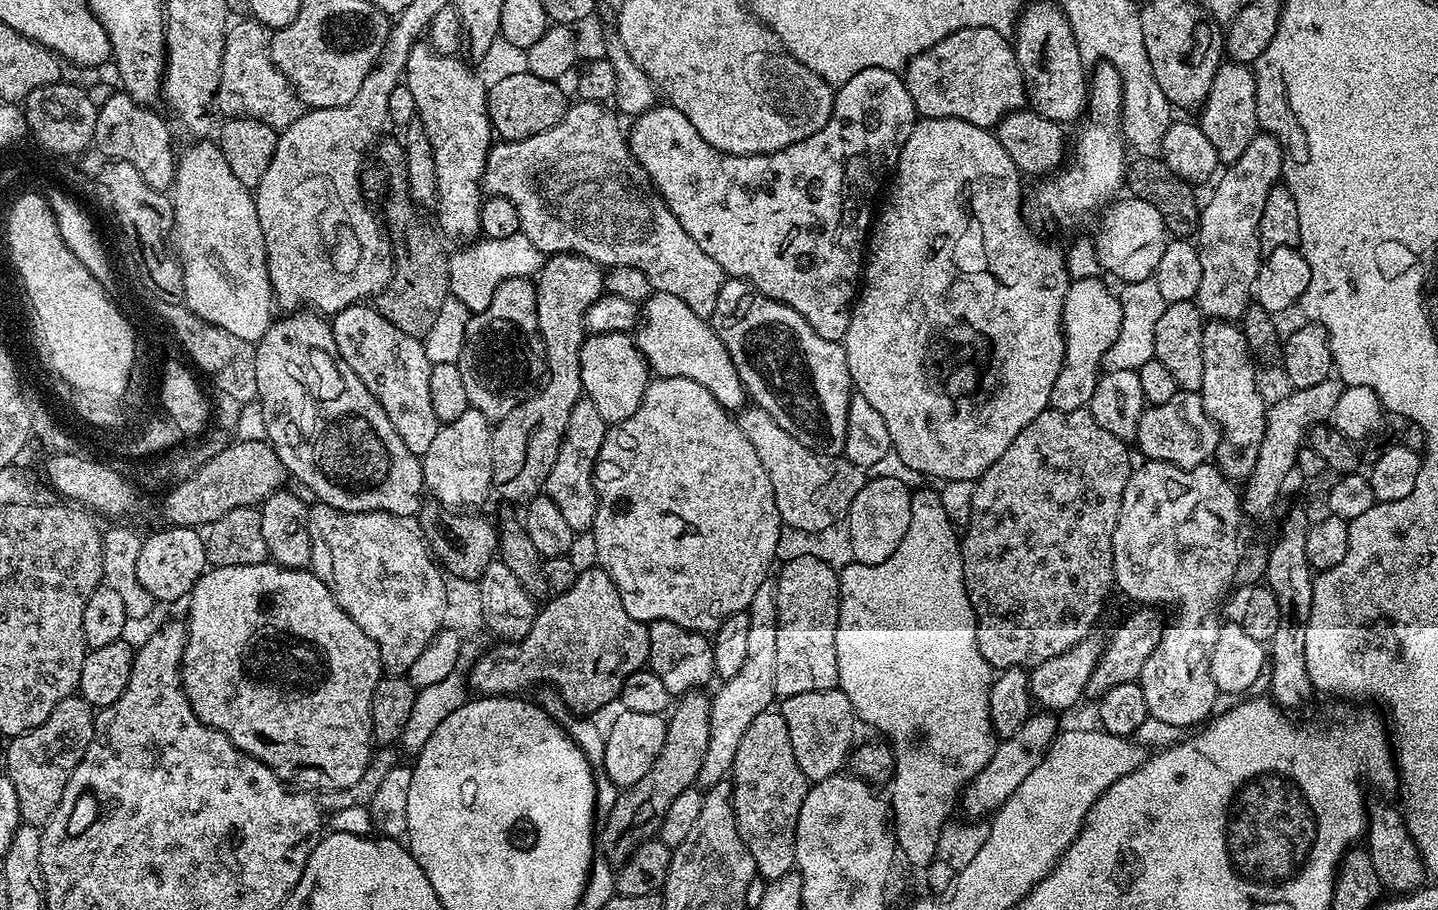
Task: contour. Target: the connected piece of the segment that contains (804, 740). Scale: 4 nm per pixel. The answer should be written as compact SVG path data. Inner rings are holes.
M840 687L830 690L810 690L810 694L785 696L779 701L778 711L782 714L782 718L786 718L786 730L790 730L790 746L794 746L794 758L798 758L798 766L809 782L830 778L843 769L840 768L843 764L845 767L854 748L852 735L856 732L858 717L852 711L850 698L846 698L846 694Z

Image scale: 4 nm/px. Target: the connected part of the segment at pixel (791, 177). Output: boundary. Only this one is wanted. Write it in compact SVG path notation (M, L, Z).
M885 68L862 70L858 74L854 74L854 78L850 78L850 82L839 85L835 89L835 93L836 101L832 107L830 122L826 122L826 126L822 126L822 130L818 130L818 134L810 134L810 138L802 138L802 142L794 142L777 152L735 156L729 152L718 150L714 146L710 146L710 142L706 142L706 138L702 138L702 134L698 134L698 130L694 130L694 126L690 126L690 118L686 118L686 114L682 114L682 110L673 108L667 102L635 117L631 121L632 133L629 131L626 139L628 151L646 170L646 174L652 180L652 185L659 192L661 200L666 202L666 206L670 206L670 210L678 218L678 222L682 222L682 230L686 230L686 234L690 234L690 238L694 238L694 242L698 242L698 246L702 246L702 250L706 250L706 254L710 254L710 258L714 258L714 262L718 262L718 266L722 266L725 274L732 278L746 280L755 286L757 292L762 293L763 296L769 296L771 300L777 300L798 310L798 314L802 314L802 318L806 318L806 322L810 322L810 326L815 332L822 334L822 338L843 341L846 330L850 326L852 306L858 295L858 285L862 280L862 265L866 260L866 237L874 223L874 205L881 195L890 173L895 169L906 138L910 138L910 130L916 124L918 113L901 73L891 72Z

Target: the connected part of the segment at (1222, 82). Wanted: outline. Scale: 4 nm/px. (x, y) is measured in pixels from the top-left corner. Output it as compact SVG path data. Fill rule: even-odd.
M1235 62L1221 63L1210 86L1208 97L1199 109L1198 123L1202 134L1210 138L1217 161L1227 166L1234 163L1258 135L1256 122L1256 74L1249 65Z

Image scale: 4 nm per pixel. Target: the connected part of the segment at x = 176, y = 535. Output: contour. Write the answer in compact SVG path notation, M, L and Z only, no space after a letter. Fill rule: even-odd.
M164 526L161 532L152 532L142 539L142 550L138 550L138 582L158 602L164 600L180 600L191 593L209 567L204 549L204 536L195 527L177 528Z

